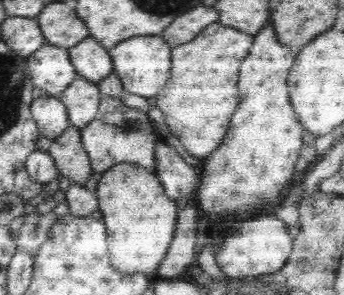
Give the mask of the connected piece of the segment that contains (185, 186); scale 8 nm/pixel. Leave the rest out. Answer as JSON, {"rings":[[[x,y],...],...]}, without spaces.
{"rings":[[[162,139],[154,148],[155,174],[170,199],[189,196],[198,186],[198,175],[194,165],[188,164],[182,156]]]}

